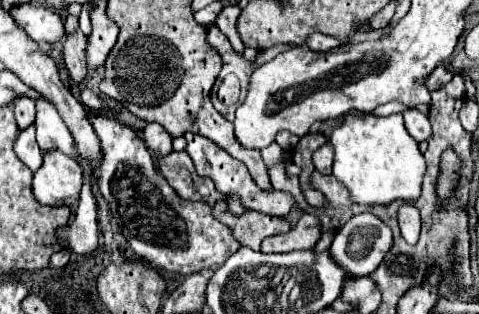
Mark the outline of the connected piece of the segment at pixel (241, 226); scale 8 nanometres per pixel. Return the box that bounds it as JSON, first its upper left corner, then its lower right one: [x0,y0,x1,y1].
[221,210,291,250]

